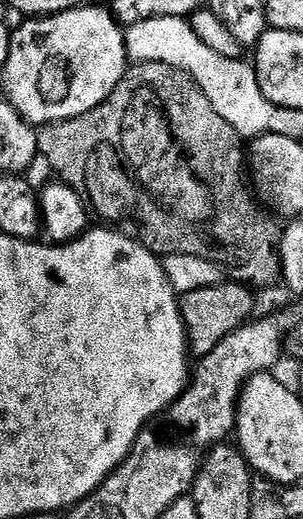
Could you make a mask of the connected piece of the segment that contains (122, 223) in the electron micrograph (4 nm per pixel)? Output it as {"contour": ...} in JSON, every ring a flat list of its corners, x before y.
{"contour":[[141,63,133,65,118,87,96,108,84,112,80,116,70,118,66,122,55,122,52,126,41,127,37,131,38,153,43,154,51,164,53,173,77,192,79,198,88,207,89,213,99,221,105,229,113,229,125,238,132,239,152,251,155,257,188,256,190,258,208,258,219,262,227,270,233,281,257,288,270,286,280,278,280,263,278,260,278,243,280,241,280,226,266,216,267,211,256,201,255,195,248,189,244,171,244,150,240,148,240,136,229,121,212,106,208,96,204,96,196,87,191,77,181,69,173,68,165,63]]}

